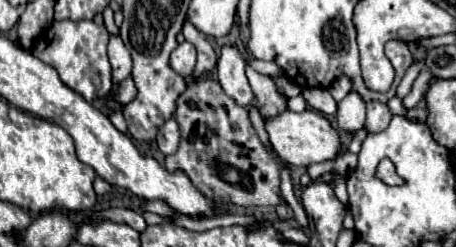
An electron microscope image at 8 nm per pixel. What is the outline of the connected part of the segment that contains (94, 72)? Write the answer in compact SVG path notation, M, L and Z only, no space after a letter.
M61 20L53 22L43 38L33 46L33 56L57 70L61 82L81 94L87 102L105 98L111 90L111 64L107 60L109 32L105 26L97 26L93 20Z

